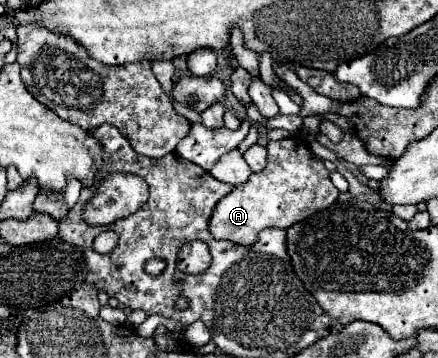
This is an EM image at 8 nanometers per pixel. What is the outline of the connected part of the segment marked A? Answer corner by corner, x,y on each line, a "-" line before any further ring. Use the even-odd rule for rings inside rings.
282,139
282,141
270,141
268,143
268,165
260,173
252,173
252,177
244,185
236,185
230,195
220,199
220,203
214,207
214,213
208,221
208,231
214,239
228,239
238,245
254,245
258,239
258,233
266,227
278,227
288,229
292,223
298,223
310,215
314,215
320,209
326,209
332,205
338,197
338,189
330,181
330,173
324,167
322,161
310,157
310,147
306,143
300,143
296,139

